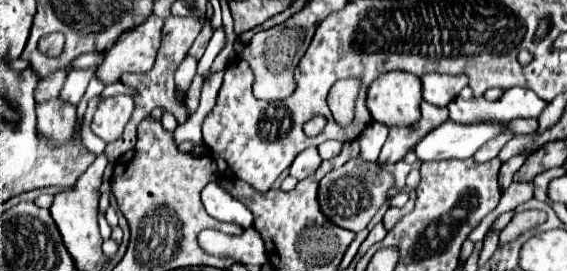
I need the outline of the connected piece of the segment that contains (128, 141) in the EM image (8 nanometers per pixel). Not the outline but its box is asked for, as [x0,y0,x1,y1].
[104,17,206,163]

